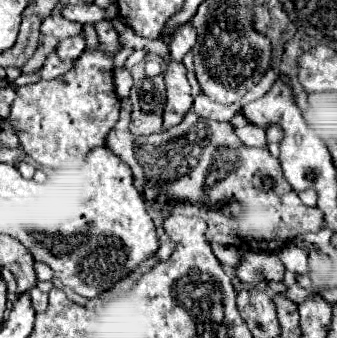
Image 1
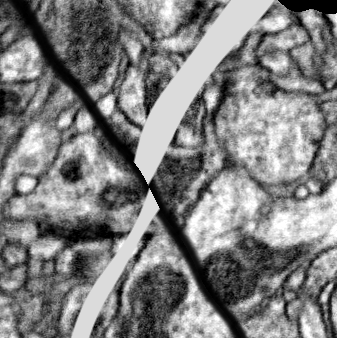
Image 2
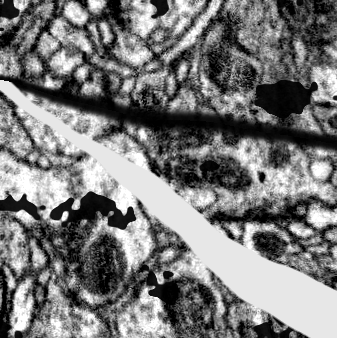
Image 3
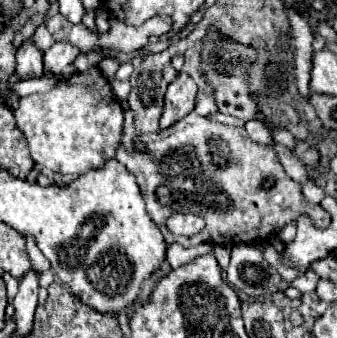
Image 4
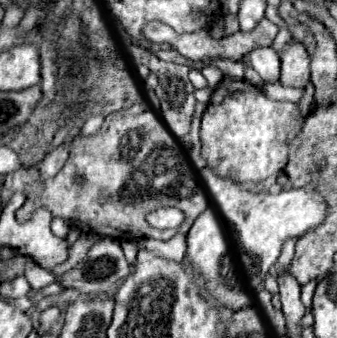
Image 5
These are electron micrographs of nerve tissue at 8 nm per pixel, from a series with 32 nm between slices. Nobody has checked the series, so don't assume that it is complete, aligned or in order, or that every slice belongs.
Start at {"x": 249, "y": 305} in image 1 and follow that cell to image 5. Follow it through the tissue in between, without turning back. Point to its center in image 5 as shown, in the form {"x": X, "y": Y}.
{"x": 84, "y": 336}

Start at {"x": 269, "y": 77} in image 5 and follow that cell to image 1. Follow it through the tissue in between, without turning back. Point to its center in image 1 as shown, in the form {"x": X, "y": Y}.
{"x": 68, "y": 50}

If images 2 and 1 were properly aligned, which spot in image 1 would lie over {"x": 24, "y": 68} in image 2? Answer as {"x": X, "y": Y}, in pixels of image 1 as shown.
{"x": 324, "y": 79}

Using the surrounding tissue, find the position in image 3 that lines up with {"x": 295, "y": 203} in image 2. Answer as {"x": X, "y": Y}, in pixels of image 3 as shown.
{"x": 49, "y": 171}

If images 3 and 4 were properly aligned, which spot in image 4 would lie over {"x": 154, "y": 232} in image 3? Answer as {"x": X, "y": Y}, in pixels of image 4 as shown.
{"x": 161, "y": 235}

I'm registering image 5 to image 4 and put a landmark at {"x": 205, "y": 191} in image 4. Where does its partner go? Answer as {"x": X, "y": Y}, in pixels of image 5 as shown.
{"x": 142, "y": 187}

